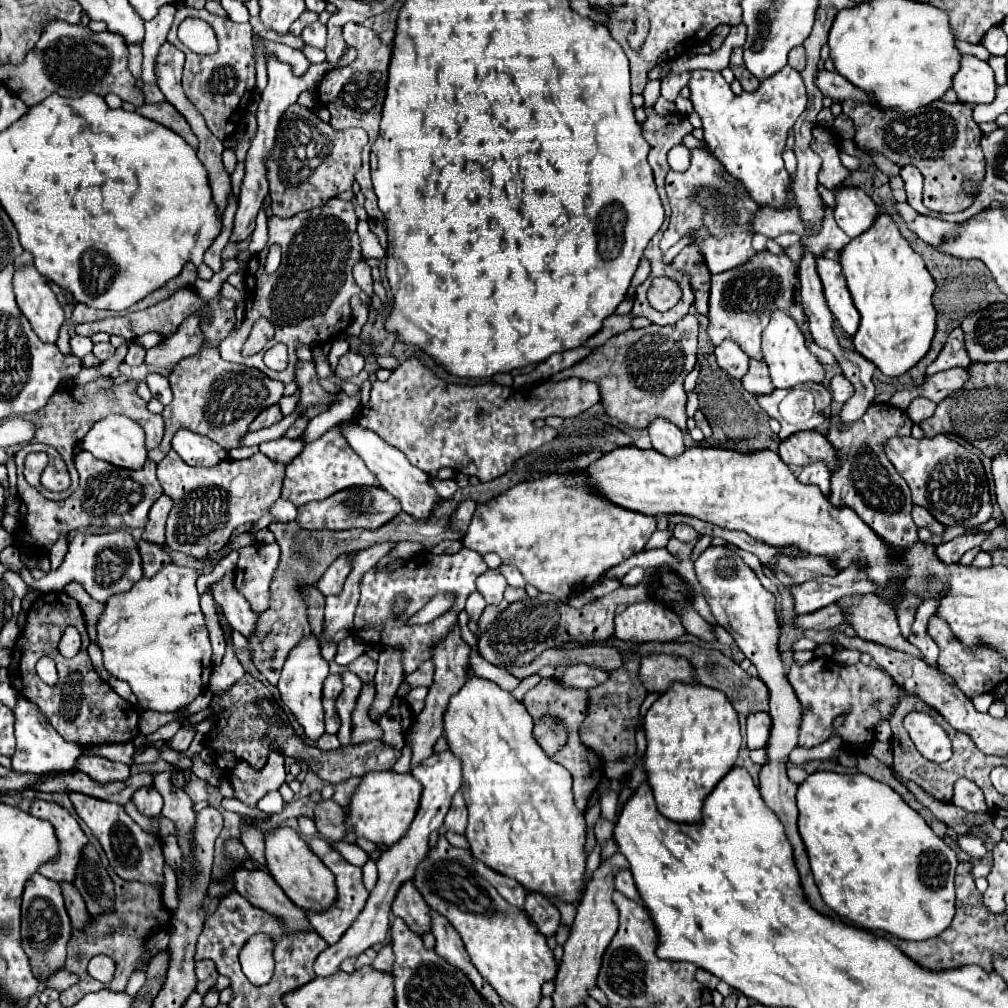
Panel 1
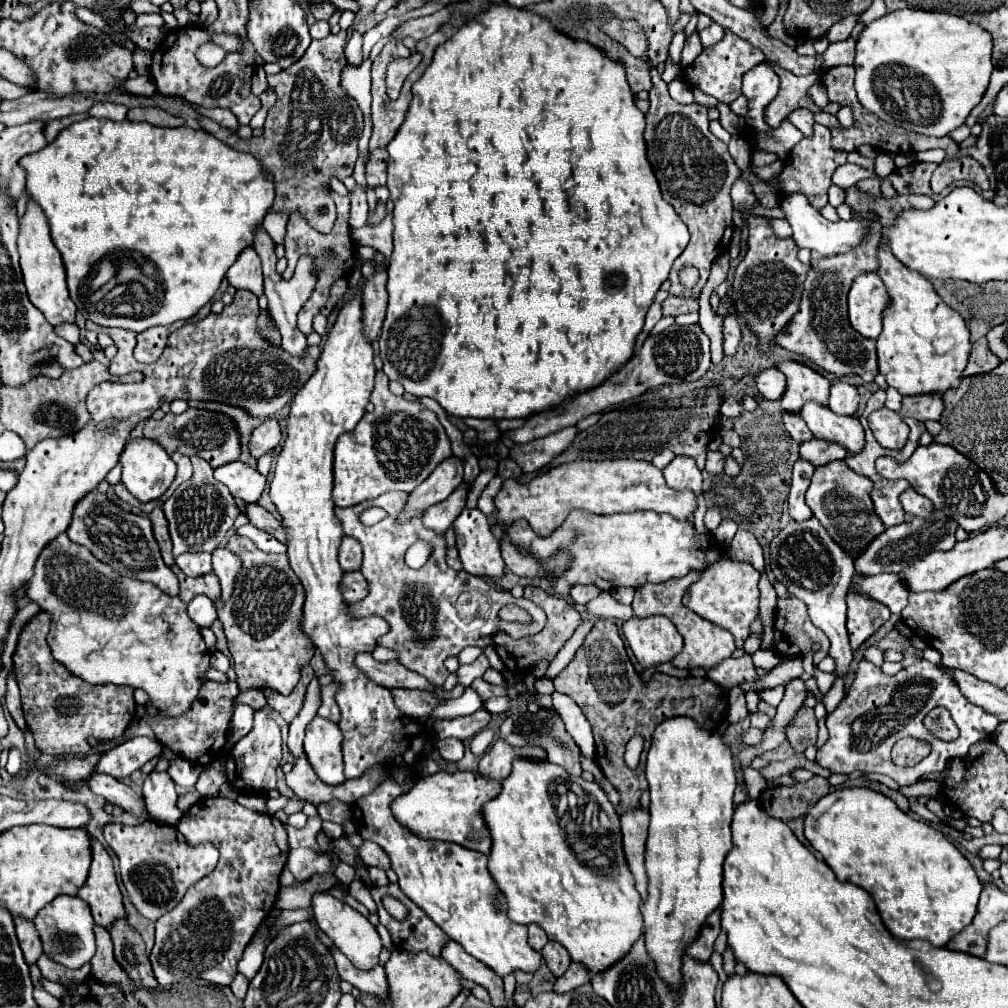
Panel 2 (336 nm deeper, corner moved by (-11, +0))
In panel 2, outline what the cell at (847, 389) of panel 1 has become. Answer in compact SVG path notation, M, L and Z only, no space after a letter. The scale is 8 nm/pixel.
M836 381L830 387L830 399L828 405L832 411L838 411L838 415L854 415L860 403L858 389L846 381Z

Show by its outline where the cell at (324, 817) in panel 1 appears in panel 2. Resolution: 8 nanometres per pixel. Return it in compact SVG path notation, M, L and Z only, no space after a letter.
M362 841L362 845L358 847L358 855L364 861L364 865L368 865L368 867L372 867L372 865L380 867L380 869L390 867L390 861L388 861L388 855L384 853L384 849L374 845L372 841Z

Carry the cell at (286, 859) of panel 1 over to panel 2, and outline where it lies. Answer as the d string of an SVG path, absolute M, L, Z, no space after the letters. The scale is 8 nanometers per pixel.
M330 891L314 893L314 897L312 897L312 913L314 913L314 919L316 919L318 927L350 959L350 963L354 963L354 967L368 969L368 967L378 965L378 955L382 951L382 941L380 941L380 935L374 929L374 925L370 925L370 921L364 915L360 915L348 903L336 899Z

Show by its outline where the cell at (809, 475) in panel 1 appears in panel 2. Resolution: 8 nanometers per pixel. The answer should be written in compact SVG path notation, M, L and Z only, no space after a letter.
M810 517L802 523L790 521L770 543L770 569L778 583L802 599L808 605L808 615L812 623L826 633L830 639L830 657L836 661L836 673L844 677L852 661L852 647L848 643L846 631L846 591L854 577L852 557L842 549L828 531L818 523L816 517Z

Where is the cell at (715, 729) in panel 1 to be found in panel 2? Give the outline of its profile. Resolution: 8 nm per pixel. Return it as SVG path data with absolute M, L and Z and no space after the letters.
M692 717L664 719L652 735L646 779L650 785L650 829L646 843L650 889L646 903L640 907L644 937L662 977L678 989L678 967L686 943L694 939L706 915L722 903L722 863L732 847L734 755L718 731L704 729Z

